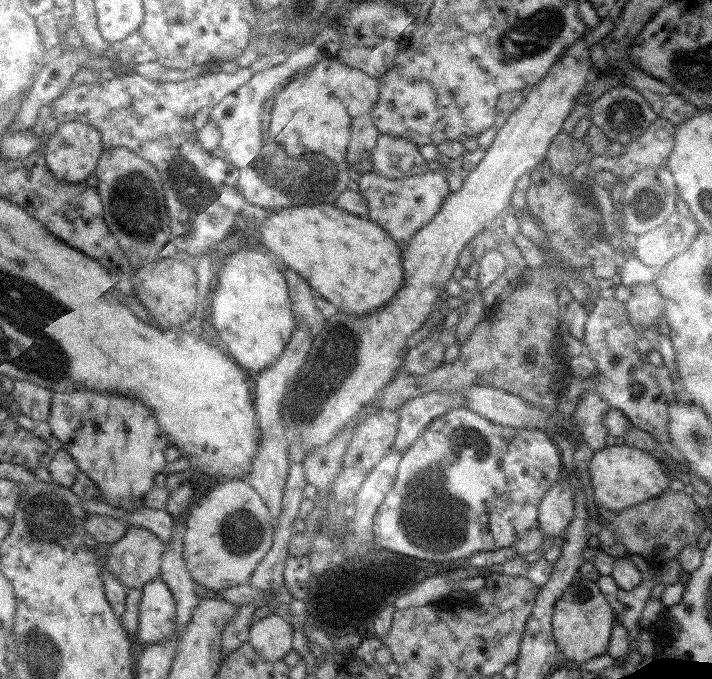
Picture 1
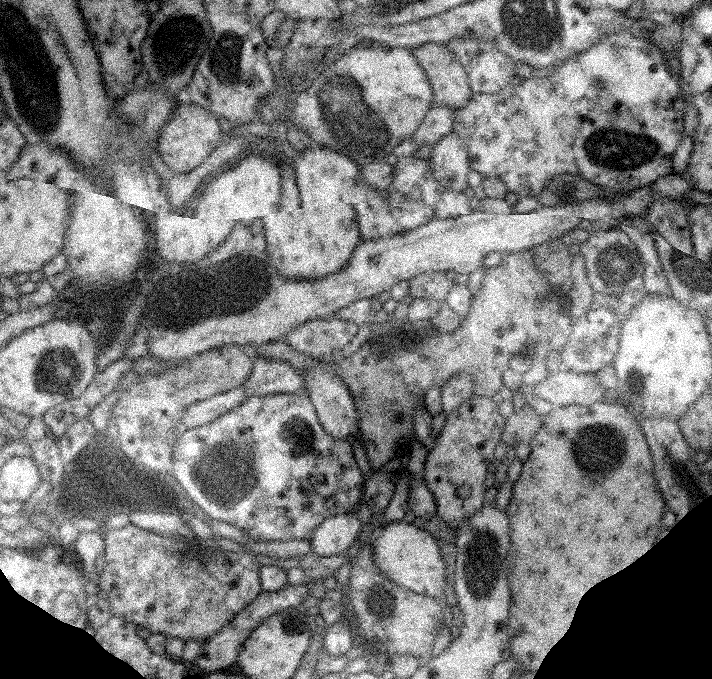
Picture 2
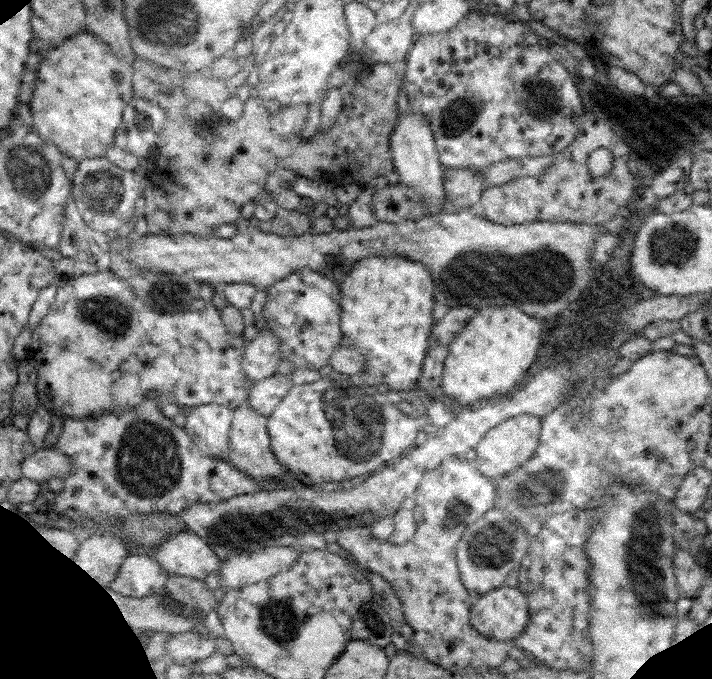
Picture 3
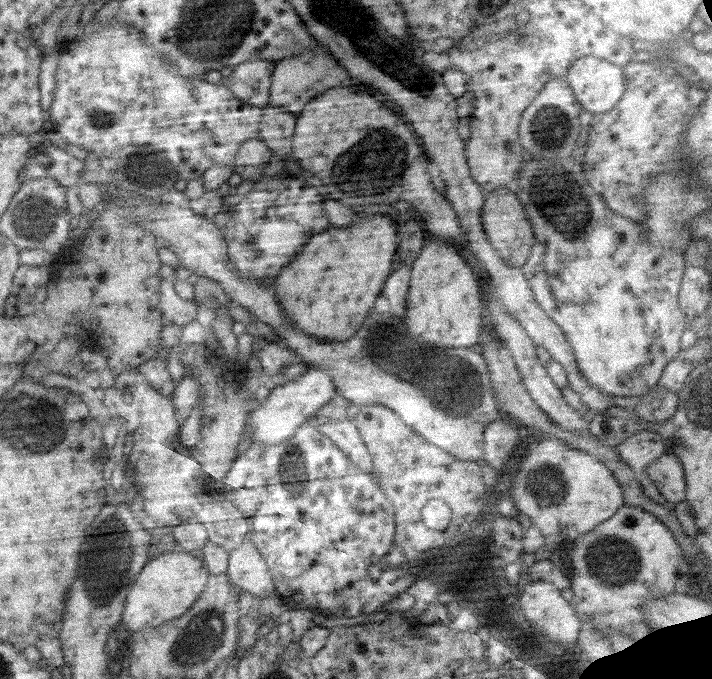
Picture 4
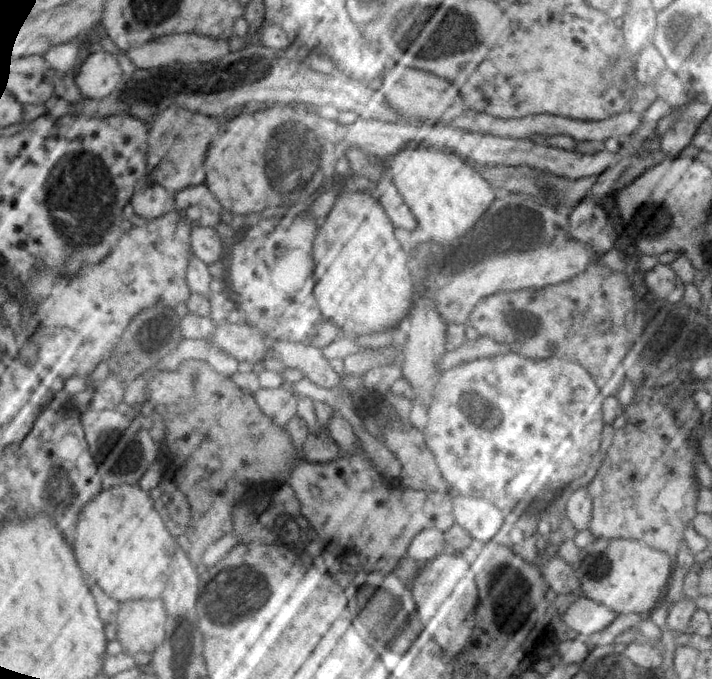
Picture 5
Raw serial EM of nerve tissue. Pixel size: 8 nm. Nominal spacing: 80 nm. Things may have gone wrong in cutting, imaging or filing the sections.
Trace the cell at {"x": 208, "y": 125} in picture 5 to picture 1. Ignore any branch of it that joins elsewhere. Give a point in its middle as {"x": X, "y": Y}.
{"x": 358, "y": 92}

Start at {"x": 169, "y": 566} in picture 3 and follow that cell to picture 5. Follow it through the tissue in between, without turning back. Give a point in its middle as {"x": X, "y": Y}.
{"x": 99, "y": 76}

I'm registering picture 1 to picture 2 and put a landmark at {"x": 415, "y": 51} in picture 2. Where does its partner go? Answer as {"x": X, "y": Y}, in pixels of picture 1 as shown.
{"x": 330, "y": 61}

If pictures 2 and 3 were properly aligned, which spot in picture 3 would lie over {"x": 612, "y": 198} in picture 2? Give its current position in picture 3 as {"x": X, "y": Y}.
{"x": 122, "y": 270}

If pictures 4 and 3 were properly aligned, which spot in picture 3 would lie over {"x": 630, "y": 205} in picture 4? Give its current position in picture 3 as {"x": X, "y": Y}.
{"x": 596, "y": 528}

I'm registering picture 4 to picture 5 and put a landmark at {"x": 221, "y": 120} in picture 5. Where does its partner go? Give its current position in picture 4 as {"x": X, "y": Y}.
{"x": 358, "y": 87}

